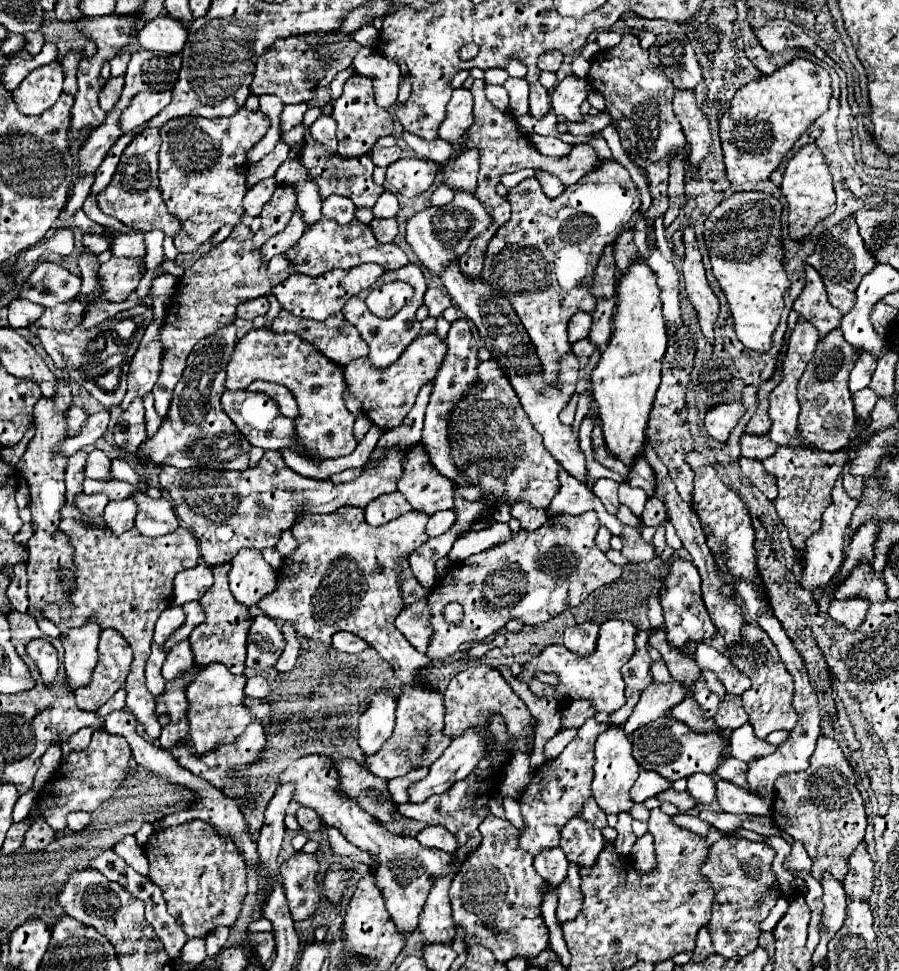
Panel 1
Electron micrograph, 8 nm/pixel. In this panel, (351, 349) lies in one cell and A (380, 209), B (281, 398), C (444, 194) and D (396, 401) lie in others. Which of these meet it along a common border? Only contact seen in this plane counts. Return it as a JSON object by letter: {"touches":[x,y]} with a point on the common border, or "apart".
{"A":"apart","B":"apart","C":"apart","D":{"touches":[354,359]}}

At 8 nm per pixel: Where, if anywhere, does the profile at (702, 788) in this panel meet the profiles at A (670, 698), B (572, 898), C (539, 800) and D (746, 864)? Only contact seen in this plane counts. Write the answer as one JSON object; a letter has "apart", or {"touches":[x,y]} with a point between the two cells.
{"A":"apart","B":"apart","C":"apart","D":"apart"}

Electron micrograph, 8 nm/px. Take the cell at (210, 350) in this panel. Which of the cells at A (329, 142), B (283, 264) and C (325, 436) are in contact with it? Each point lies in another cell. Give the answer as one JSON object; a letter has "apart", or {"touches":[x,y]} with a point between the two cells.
{"A":"apart","B":"apart","C":{"touches":[230,358]}}

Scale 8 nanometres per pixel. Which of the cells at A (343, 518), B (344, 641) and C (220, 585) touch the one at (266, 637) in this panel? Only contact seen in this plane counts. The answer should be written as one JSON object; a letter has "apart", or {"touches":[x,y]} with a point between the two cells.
{"A":{"touches":[270,616]},"B":"apart","C":{"touches":[245,641]}}

